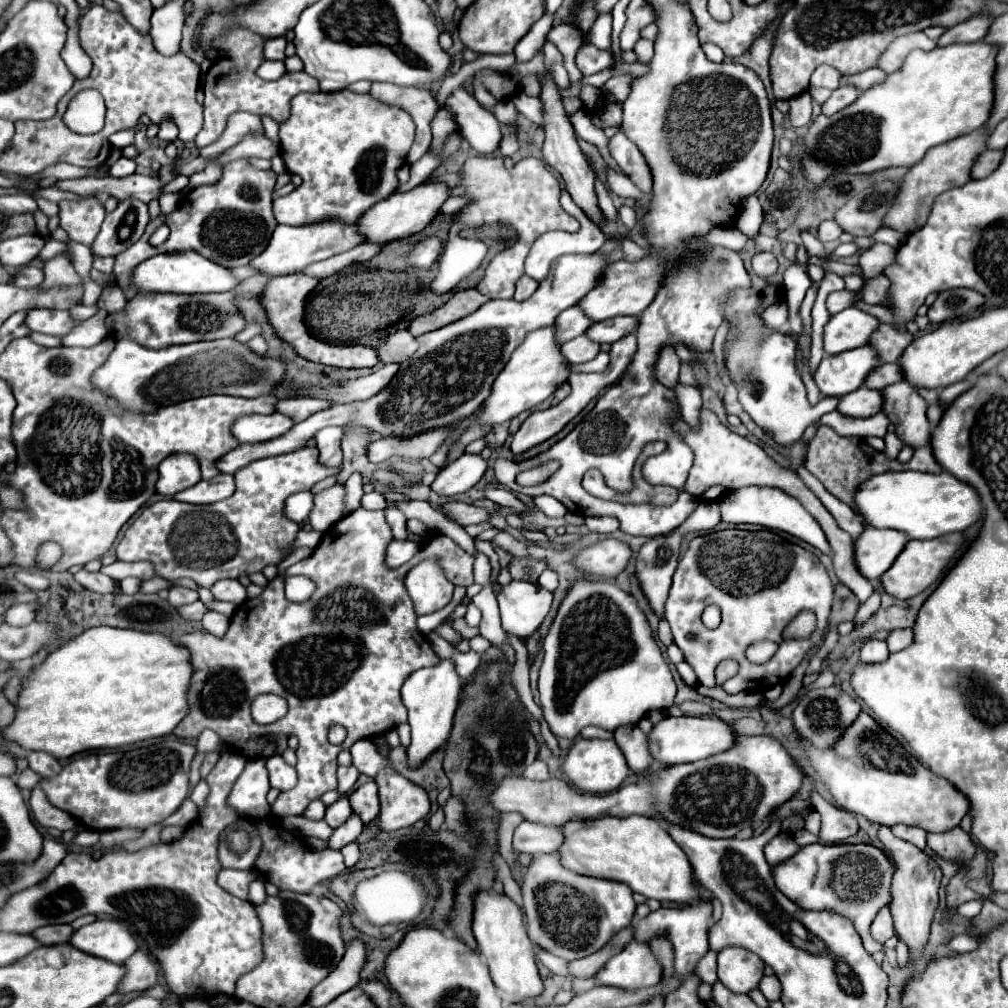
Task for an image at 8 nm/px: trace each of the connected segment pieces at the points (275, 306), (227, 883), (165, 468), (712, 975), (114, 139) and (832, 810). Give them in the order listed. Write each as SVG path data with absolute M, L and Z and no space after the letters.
M300 273L282 277L282 279L270 279L266 283L266 287L260 293L260 303L262 303L262 309L264 309L266 317L268 317L268 323L274 327L278 339L288 343L302 359L308 359L308 361L314 361L314 363L322 363L322 365L330 365L330 367L338 367L338 369L374 367L378 363L378 355L376 355L376 349L372 349L372 347L364 347L364 345L336 347L336 345L326 345L322 341L316 341L314 337L308 335L308 331L306 331L306 327L302 323L304 299L316 285L318 285L316 279L306 279Z
M222 869L218 873L218 885L222 889L226 889L228 893L240 897L240 899L248 899L248 885L258 877L258 873L254 869L248 871L236 871L236 869Z
M172 453L168 455L160 467L160 479L156 483L156 491L172 497L178 491L184 491L192 485L196 485L202 475L200 475L200 463L194 459L192 453Z
M708 951L708 955L702 957L702 961L698 963L696 973L698 973L698 977L700 977L704 983L714 985L714 983L716 983L716 953Z
M122 129L122 131L118 131L110 137L110 143L118 149L122 149L126 145L132 145L134 143L134 133L136 133L136 129Z
M816 789L811 791L810 799L814 809L822 815L822 829L820 829L822 843L844 843L848 837L860 831L854 813L830 805Z

